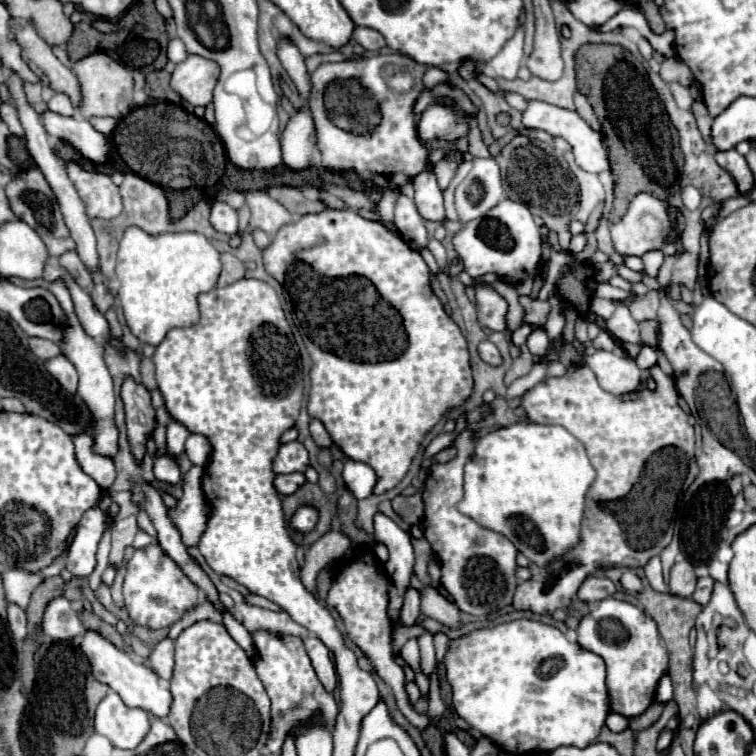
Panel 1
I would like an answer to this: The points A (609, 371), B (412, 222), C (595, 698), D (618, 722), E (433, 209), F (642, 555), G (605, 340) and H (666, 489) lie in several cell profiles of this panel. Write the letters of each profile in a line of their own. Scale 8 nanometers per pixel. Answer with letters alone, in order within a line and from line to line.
A
B
C
D
E
F H
G

